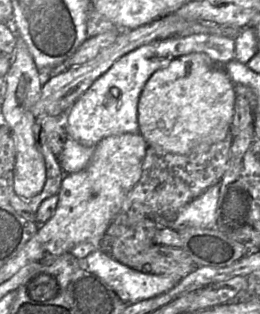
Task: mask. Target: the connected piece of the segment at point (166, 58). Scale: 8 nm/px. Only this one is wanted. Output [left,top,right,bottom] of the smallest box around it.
[57,34,235,173]

